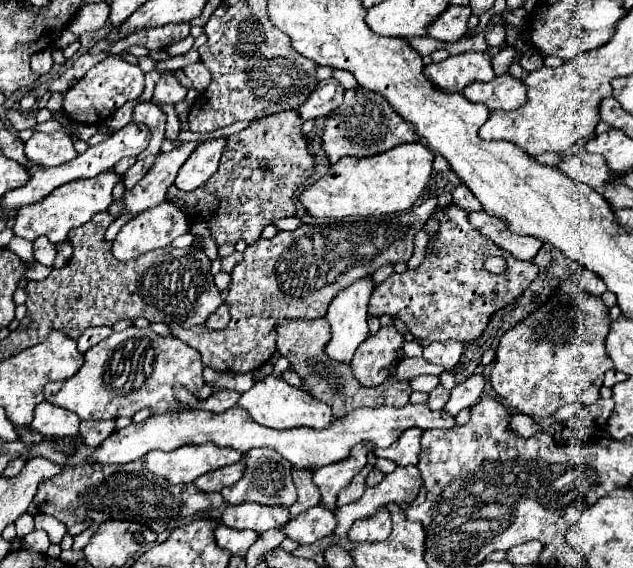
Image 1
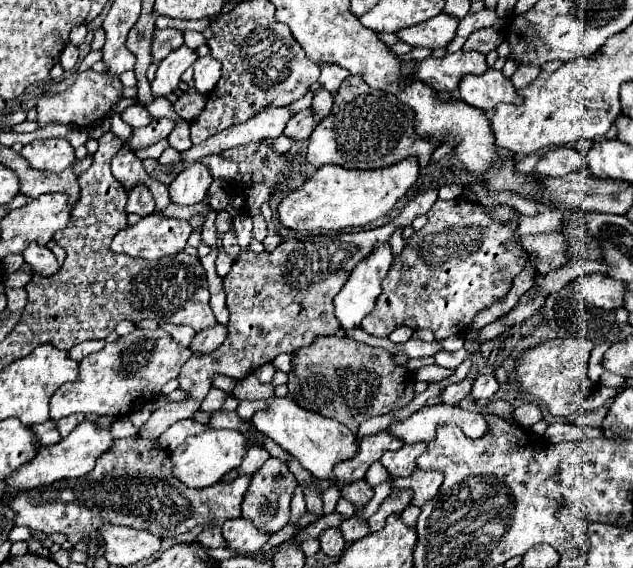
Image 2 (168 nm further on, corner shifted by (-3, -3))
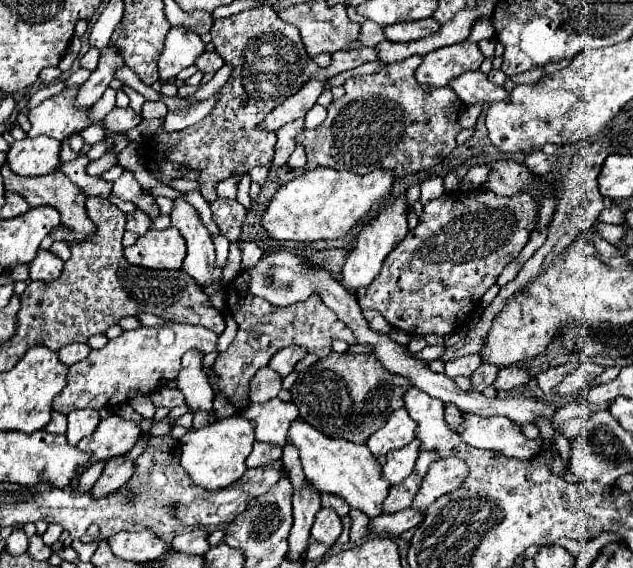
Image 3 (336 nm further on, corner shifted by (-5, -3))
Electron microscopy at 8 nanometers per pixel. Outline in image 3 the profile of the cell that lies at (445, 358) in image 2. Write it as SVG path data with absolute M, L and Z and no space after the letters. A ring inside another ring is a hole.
M466 355L466 357L460 357L460 359L446 361L446 371L444 373L448 373L448 377L456 377L456 375L470 377L474 373L474 369L480 367L480 363L482 363L480 355Z

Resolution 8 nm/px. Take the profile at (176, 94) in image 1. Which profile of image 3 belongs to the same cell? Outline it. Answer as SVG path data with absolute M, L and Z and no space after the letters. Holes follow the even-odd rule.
M172 27L170 33L166 35L164 51L158 61L160 83L166 83L168 79L176 77L182 69L194 65L202 53L204 53L204 43L196 33L184 27Z

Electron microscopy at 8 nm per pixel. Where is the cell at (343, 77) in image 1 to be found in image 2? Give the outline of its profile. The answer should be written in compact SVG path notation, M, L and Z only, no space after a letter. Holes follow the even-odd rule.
M322 63L320 65L320 79L318 79L318 83L321 87L324 87L326 91L330 91L330 93L336 93L338 91L338 87L342 85L342 81L350 75L346 69L342 69L342 67L338 67L338 65L334 65L334 63Z

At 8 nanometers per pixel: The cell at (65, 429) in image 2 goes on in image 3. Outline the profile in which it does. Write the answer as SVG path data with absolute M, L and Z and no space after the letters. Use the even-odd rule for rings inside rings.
M80 409L80 411L72 411L68 415L68 431L66 431L66 439L70 445L78 445L78 441L86 435L90 435L96 425L100 423L100 415L94 409Z

